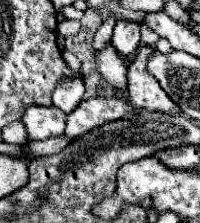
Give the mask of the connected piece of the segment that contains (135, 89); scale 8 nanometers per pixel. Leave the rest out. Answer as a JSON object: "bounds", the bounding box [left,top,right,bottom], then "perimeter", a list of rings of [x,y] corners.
{"bounds":[128,46,176,112],"perimeter":[[[142,46],[138,56],[128,64],[128,100],[142,110],[150,112],[176,112],[176,104],[162,90],[158,80],[146,70],[148,54],[154,54],[154,46]]]}

